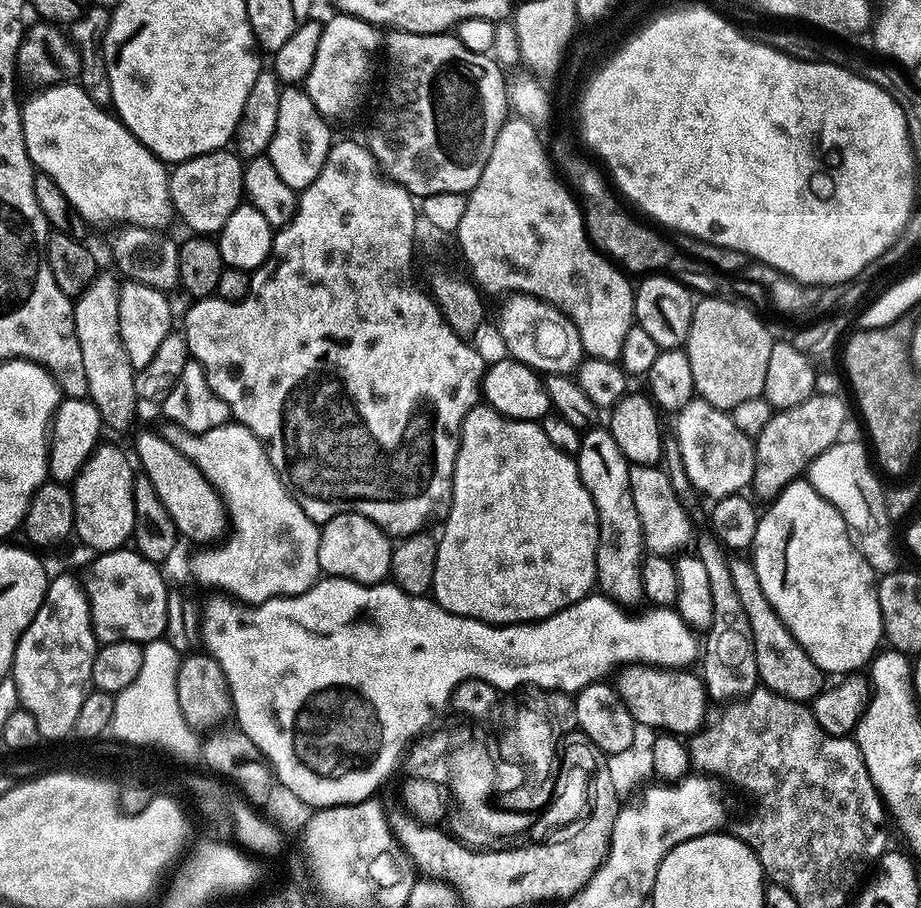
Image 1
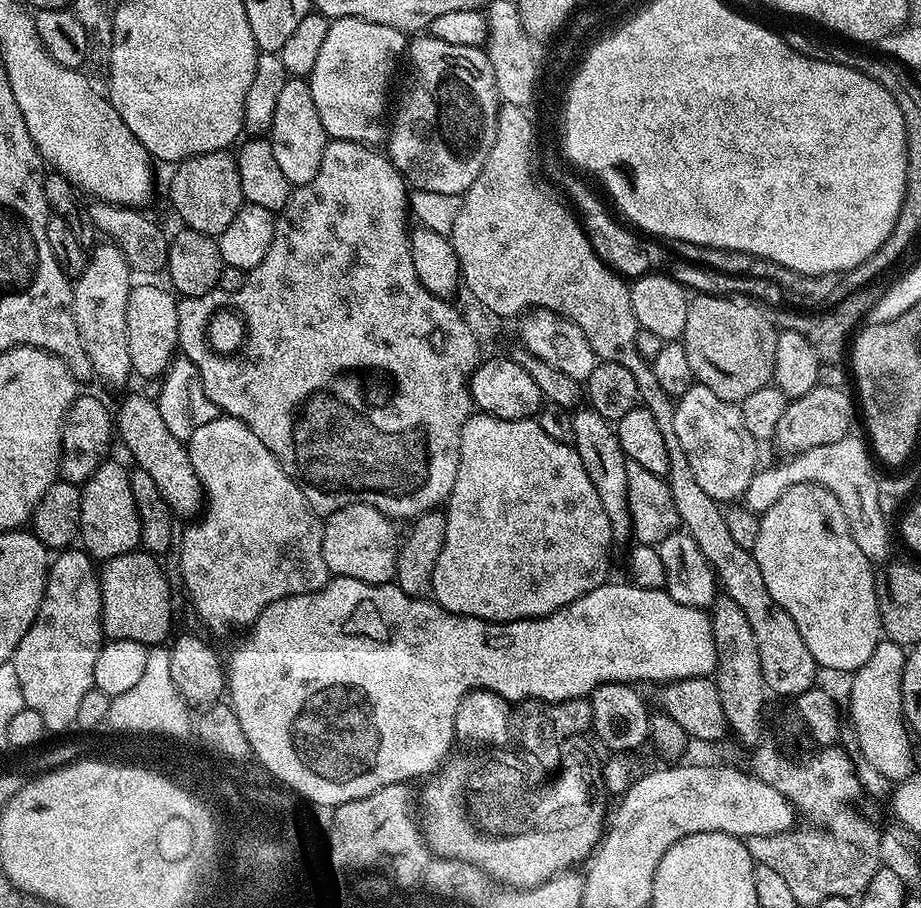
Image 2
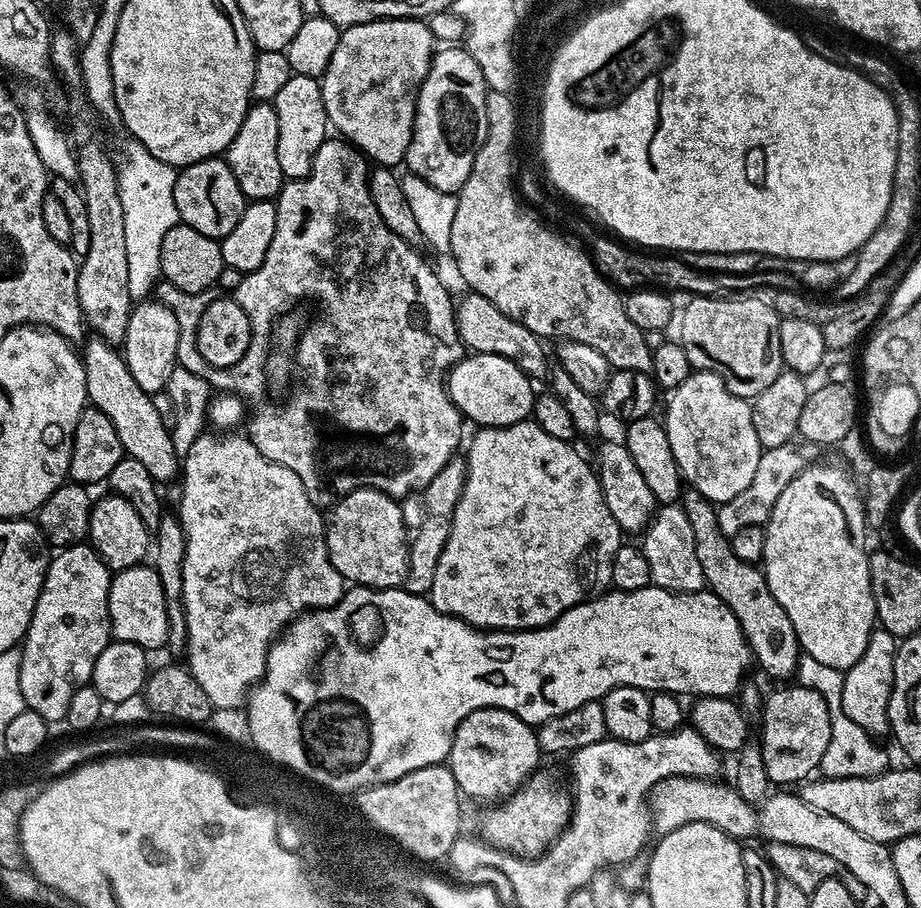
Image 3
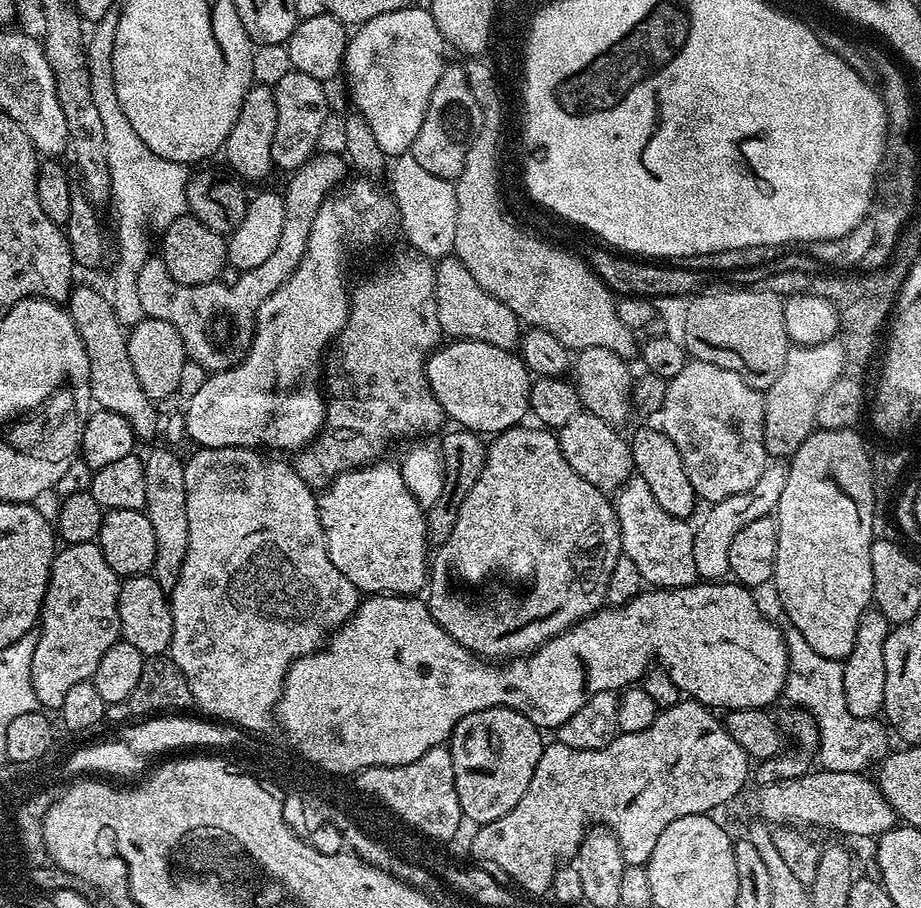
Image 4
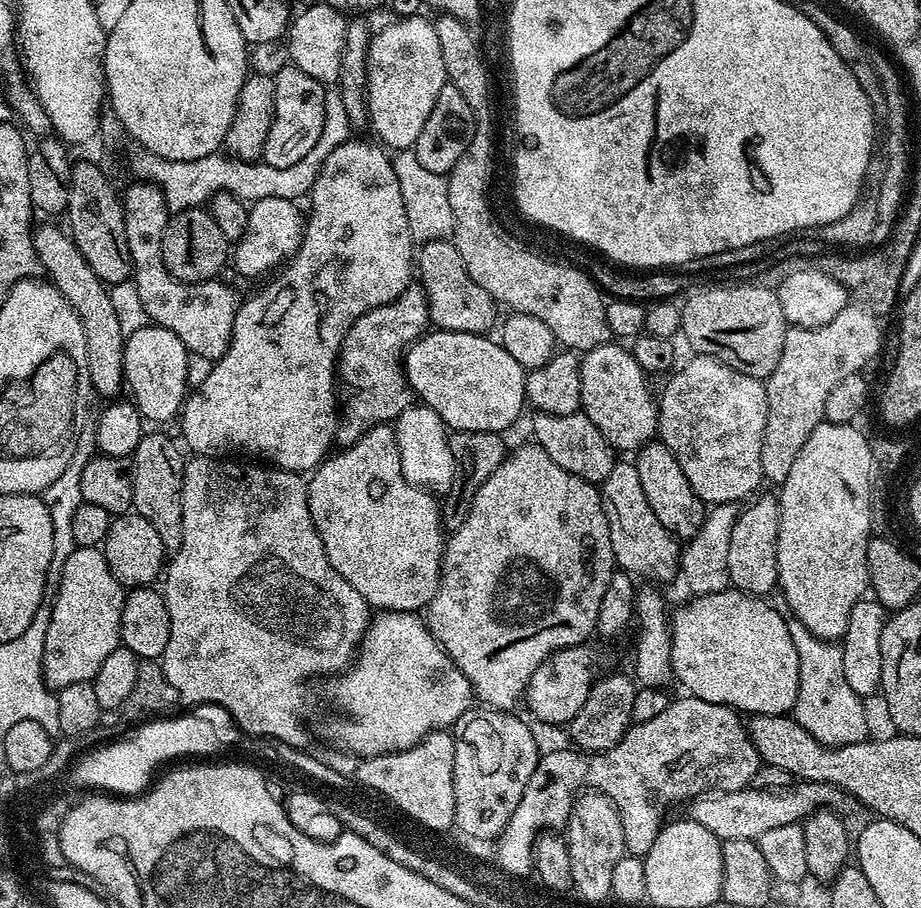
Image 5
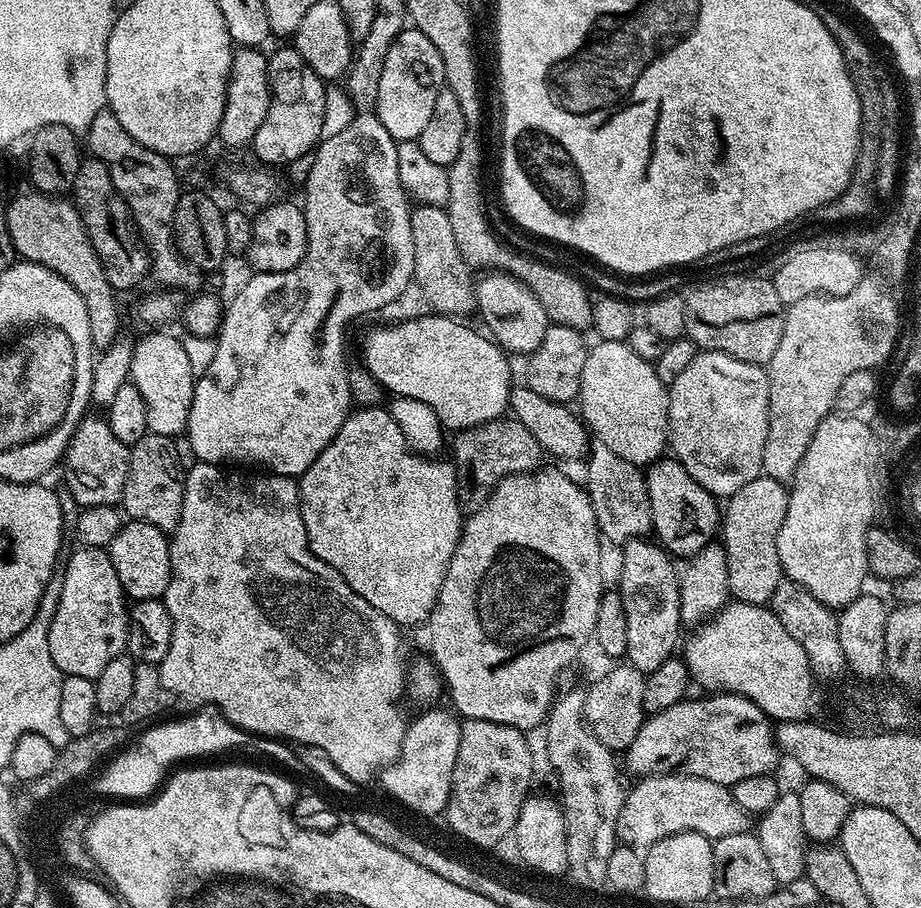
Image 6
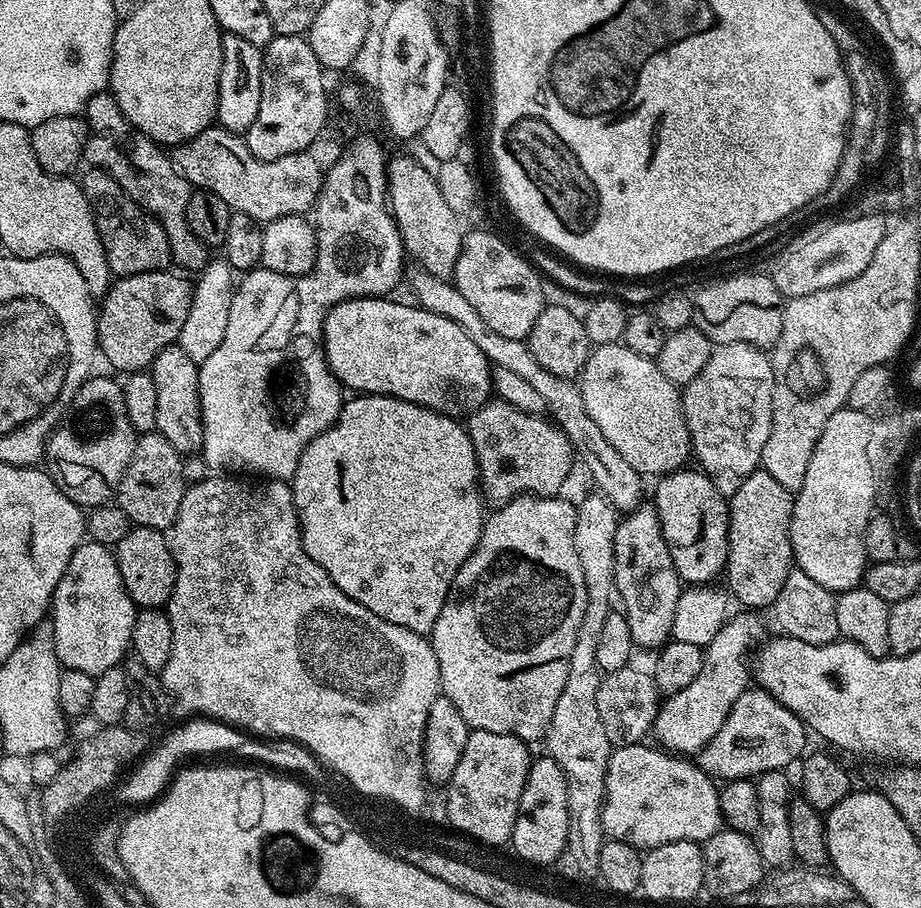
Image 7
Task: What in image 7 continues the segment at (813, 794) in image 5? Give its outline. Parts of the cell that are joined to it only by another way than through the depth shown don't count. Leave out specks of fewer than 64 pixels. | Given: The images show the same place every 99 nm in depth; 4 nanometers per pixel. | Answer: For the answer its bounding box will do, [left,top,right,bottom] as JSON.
[600,742,724,850]

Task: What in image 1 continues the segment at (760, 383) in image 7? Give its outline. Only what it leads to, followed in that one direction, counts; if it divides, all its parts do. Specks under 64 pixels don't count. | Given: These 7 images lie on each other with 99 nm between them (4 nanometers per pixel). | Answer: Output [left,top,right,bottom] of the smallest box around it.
[674,398,756,501]

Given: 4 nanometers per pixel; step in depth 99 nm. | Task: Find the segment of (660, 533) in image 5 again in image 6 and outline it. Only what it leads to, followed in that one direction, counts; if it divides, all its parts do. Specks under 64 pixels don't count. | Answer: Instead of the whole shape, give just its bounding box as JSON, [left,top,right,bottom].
[586,442,652,546]

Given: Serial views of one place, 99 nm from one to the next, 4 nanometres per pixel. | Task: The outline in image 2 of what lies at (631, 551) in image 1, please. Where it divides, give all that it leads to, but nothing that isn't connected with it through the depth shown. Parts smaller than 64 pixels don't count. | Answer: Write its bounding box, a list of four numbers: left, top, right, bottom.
[572,406,632,537]

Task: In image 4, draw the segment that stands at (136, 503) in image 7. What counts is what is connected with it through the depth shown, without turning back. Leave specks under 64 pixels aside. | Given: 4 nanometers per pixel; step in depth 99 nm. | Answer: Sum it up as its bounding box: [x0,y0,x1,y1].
[143,448,188,589]

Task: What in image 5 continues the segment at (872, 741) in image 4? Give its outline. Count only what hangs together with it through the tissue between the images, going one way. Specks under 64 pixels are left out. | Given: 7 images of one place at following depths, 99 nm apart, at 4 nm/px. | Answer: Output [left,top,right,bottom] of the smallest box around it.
[787,615,869,748]

